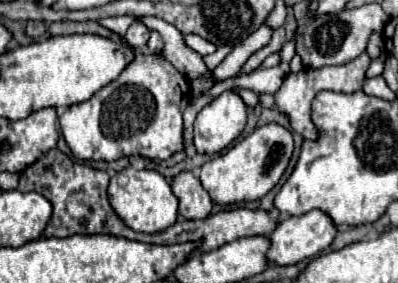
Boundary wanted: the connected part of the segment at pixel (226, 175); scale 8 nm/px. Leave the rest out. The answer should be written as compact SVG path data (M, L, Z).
M272 122L266 126L256 128L252 134L236 142L232 148L228 148L224 154L208 160L202 166L200 180L206 192L210 194L212 202L220 206L240 204L240 202L256 202L264 198L282 178L282 174L288 168L288 162L294 154L294 138L290 130L284 126Z

